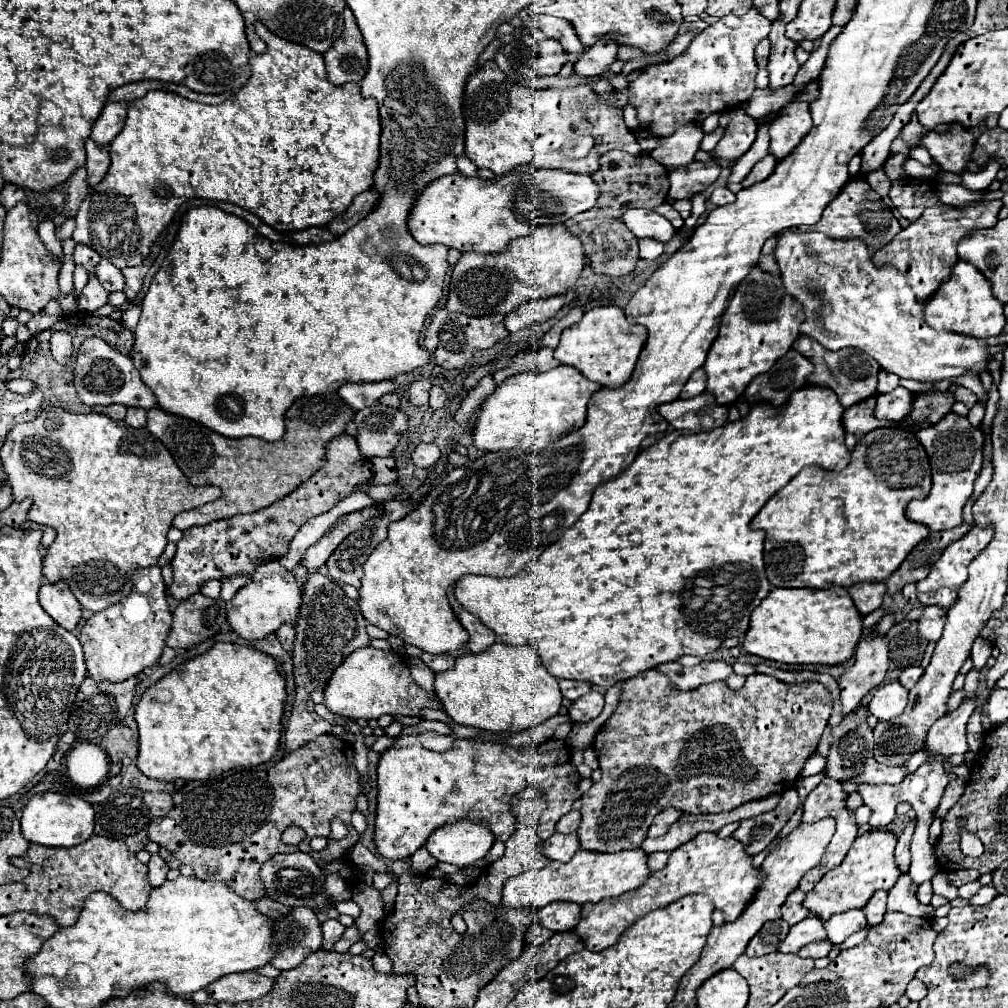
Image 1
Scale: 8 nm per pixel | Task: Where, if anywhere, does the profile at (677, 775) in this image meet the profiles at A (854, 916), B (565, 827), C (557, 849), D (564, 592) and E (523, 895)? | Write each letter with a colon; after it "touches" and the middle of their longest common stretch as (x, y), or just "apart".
A: apart
B: touches (579, 821)
C: touches (578, 839)
D: touches (639, 673)
E: touches (608, 852)

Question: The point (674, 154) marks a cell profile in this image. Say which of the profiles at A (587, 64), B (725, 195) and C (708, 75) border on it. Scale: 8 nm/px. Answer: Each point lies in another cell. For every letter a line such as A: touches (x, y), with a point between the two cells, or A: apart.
A: apart
B: apart
C: touches (678, 128)

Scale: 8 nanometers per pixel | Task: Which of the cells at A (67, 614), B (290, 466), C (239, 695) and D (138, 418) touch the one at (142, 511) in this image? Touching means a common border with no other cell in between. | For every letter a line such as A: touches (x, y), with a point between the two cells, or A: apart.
A: touches (69, 590)
B: touches (185, 477)
C: apart
D: touches (133, 426)

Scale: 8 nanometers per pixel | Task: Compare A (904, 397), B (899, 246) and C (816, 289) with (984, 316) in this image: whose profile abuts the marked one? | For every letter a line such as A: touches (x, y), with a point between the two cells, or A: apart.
A: apart
B: touches (941, 283)
C: touches (947, 330)

